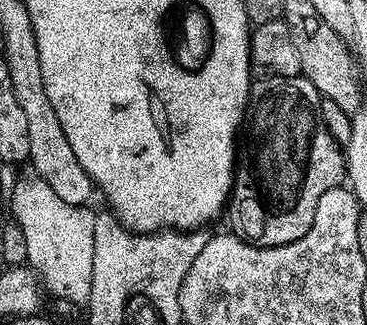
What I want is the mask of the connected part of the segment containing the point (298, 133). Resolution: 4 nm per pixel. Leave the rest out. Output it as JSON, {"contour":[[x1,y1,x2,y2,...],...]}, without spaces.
{"contour":[[302,74,291,77,271,75,254,82,249,89,247,104,247,127,257,138,257,148,253,151,253,164,249,175,238,174,235,189,229,193,227,204,228,230,241,236,247,243,256,247,278,247,299,241,311,229,315,221,315,209,319,209,319,197,327,189,342,186,346,178,345,153,342,144,336,143,321,115,322,97]]}

